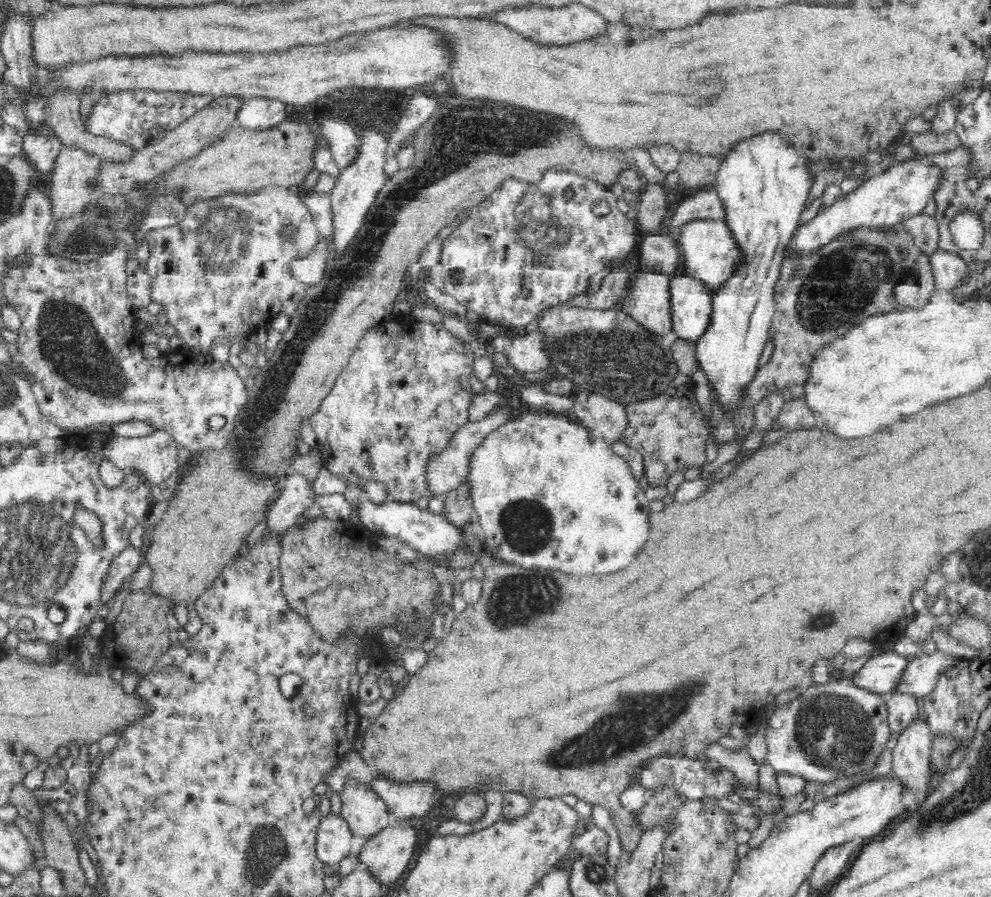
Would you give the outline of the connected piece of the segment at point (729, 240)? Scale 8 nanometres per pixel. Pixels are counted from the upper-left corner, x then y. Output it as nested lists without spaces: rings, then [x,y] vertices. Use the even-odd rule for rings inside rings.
[[[694,220],[686,224],[678,231],[678,243],[688,275],[702,280],[714,296],[733,278],[746,258],[743,247],[732,235],[732,229],[722,220]]]

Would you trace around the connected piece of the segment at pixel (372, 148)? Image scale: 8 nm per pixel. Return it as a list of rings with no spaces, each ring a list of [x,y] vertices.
[[[370,126],[362,129],[355,157],[339,170],[337,181],[330,194],[337,257],[343,253],[346,245],[356,236],[356,231],[364,224],[366,213],[374,204],[379,190],[384,188],[386,180],[383,166],[387,137],[386,134],[382,134]]]

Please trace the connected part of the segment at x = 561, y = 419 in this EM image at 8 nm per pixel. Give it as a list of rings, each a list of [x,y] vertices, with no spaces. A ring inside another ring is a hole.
[[[522,414],[507,425],[500,426],[486,440],[472,456],[472,470],[468,476],[472,483],[472,499],[476,505],[476,514],[480,515],[481,528],[484,530],[484,543],[487,551],[506,563],[520,568],[539,568],[558,570],[560,574],[600,574],[600,572],[616,572],[628,566],[636,554],[642,550],[650,538],[651,523],[648,511],[646,494],[632,474],[630,466],[622,456],[616,454],[599,432],[572,422],[566,415],[559,414]]]

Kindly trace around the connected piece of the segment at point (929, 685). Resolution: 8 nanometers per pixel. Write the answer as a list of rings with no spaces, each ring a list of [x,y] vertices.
[[[938,649],[932,654],[920,654],[910,659],[904,678],[894,691],[910,693],[922,700],[936,688],[940,675],[958,660],[954,654]]]

